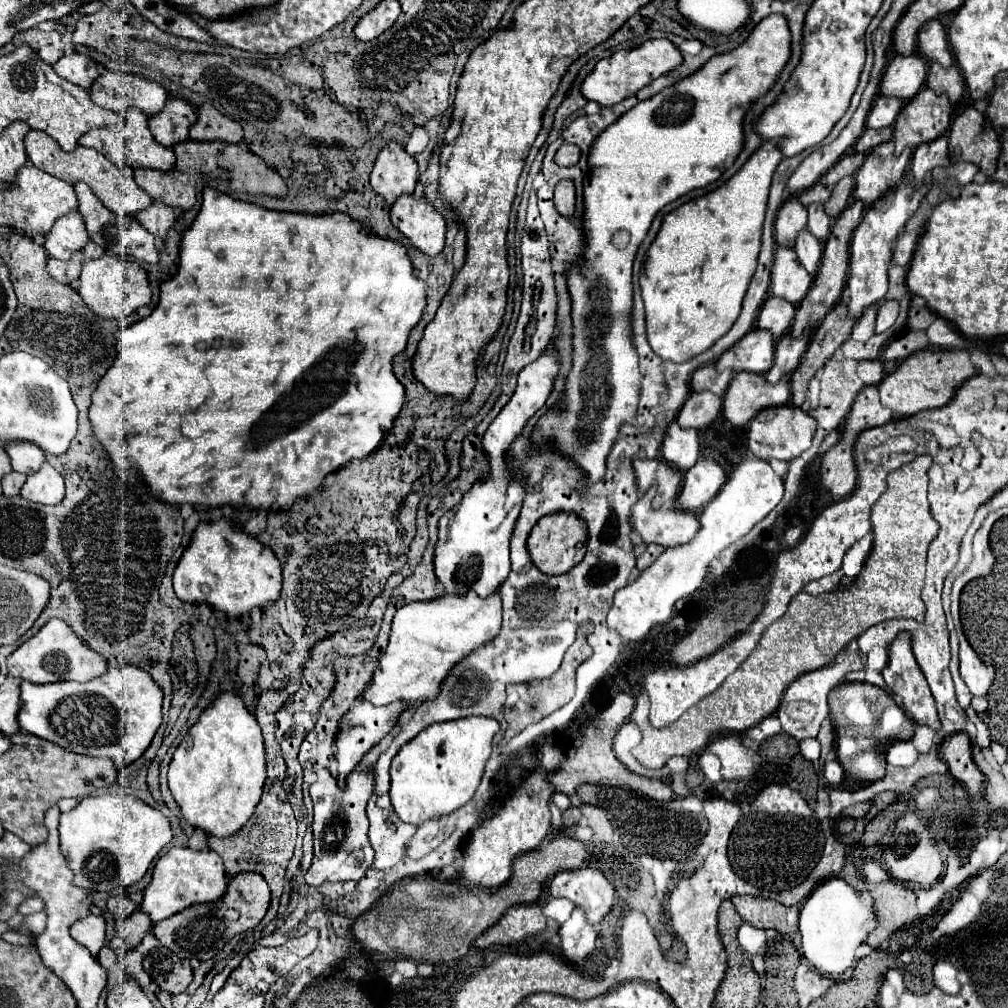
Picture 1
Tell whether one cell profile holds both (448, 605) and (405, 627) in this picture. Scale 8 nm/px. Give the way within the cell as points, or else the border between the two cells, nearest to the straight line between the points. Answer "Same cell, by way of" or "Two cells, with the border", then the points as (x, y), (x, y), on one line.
Same cell, by way of (426, 626)

